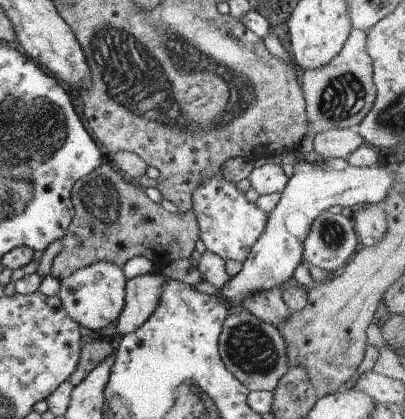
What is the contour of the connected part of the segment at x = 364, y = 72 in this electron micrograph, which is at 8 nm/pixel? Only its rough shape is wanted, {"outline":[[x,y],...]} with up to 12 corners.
{"outline":[[367,32],[340,53],[306,69],[308,133],[356,127],[376,99]]}

